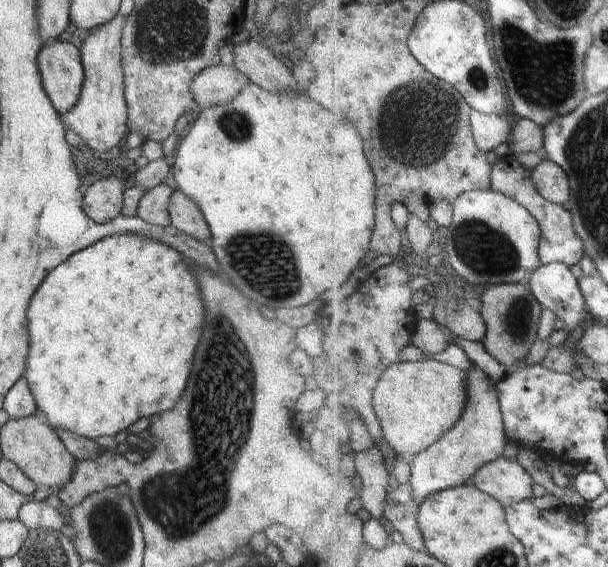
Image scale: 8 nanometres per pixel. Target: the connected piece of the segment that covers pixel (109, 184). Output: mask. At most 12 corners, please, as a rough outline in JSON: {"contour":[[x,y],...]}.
{"contour":[[125,172],[97,180],[83,193],[96,224],[122,212]]}

